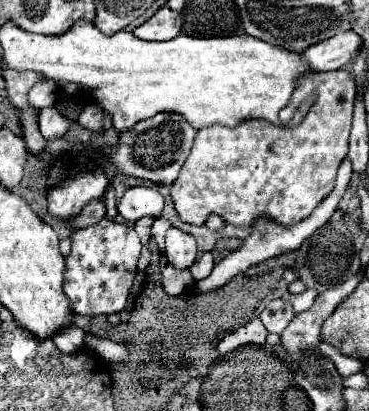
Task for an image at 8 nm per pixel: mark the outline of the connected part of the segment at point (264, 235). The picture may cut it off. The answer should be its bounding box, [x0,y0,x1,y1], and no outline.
[195,158,353,294]

